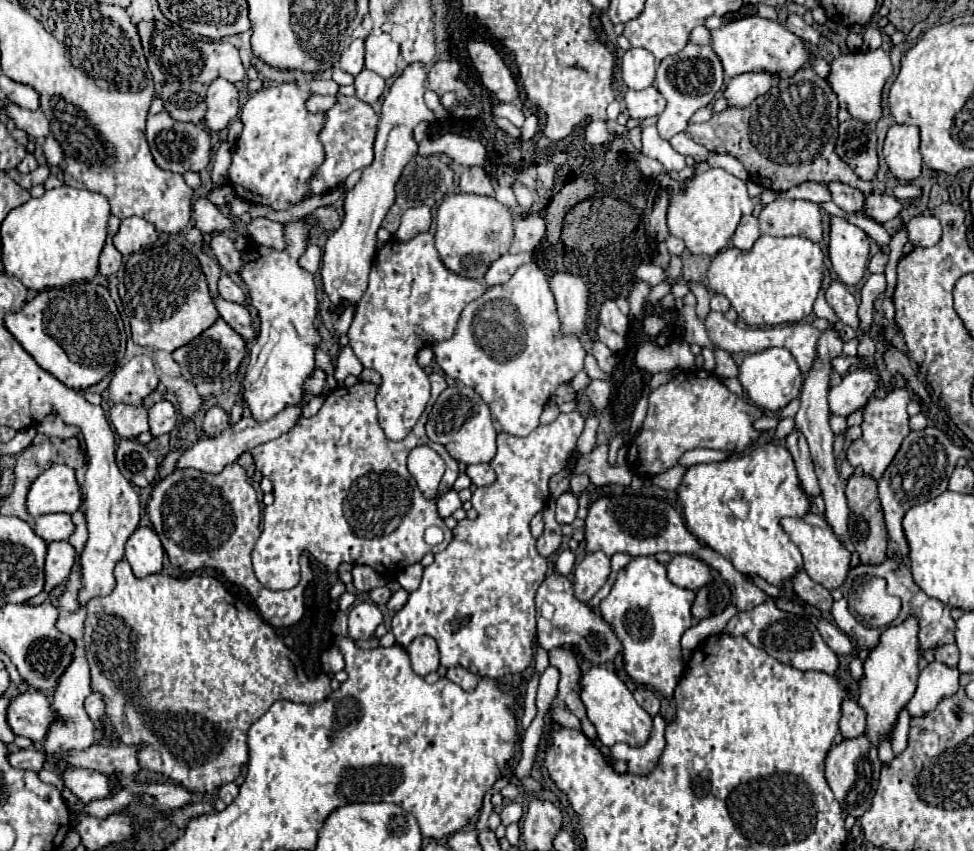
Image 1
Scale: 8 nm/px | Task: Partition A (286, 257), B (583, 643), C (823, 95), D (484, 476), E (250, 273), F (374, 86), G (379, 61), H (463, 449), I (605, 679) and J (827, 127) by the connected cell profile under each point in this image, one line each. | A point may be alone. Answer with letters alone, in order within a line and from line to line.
A E
B
C J
D
F
G
H
I

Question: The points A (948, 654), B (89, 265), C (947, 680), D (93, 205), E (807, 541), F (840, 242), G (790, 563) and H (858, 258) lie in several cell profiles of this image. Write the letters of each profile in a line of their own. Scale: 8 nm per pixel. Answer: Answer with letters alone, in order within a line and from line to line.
A
B D
C
E
F H
G

